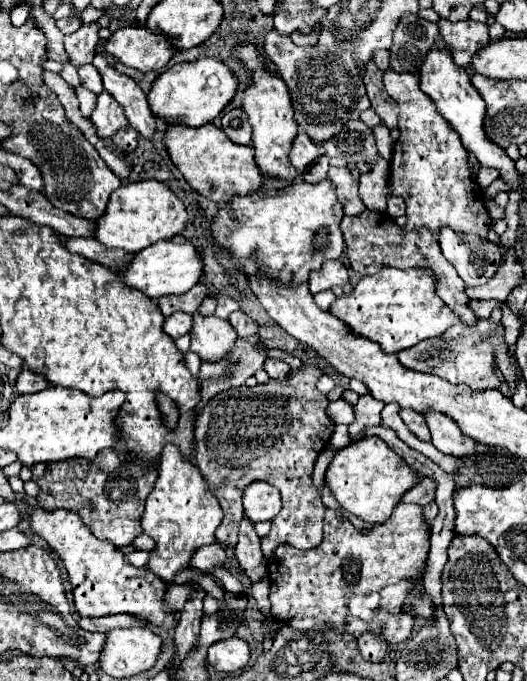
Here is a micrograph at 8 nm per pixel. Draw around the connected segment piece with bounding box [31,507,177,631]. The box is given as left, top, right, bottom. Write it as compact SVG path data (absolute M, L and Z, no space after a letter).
M37 507L31 509L31 527L51 545L51 549L59 553L61 561L65 563L65 569L73 585L75 611L79 613L79 617L103 617L127 613L153 627L165 627L165 631L177 627L175 611L163 605L167 583L161 581L147 567L137 569L129 565L123 553L111 541L97 539L91 533L91 529L81 521L79 515L65 509L49 513Z

